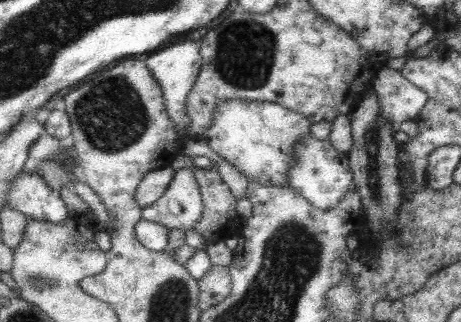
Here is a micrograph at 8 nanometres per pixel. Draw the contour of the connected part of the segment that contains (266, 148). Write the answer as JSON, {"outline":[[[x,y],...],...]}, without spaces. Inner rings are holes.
{"outline":[[[230,99],[222,102],[213,118],[213,126],[207,132],[206,141],[215,153],[241,171],[249,181],[290,187],[289,169],[296,162],[296,145],[311,135],[311,121],[305,115],[273,102],[256,102],[247,99]]]}

